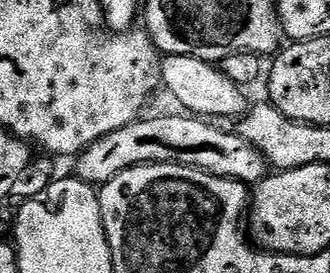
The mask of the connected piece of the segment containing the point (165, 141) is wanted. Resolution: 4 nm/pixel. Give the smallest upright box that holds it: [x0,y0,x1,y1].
[75,113,270,185]

